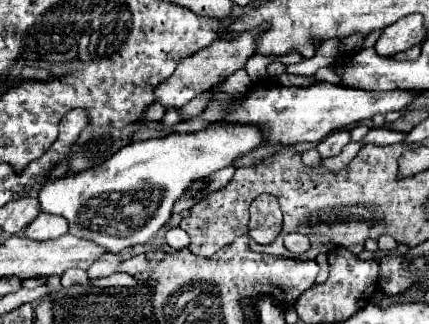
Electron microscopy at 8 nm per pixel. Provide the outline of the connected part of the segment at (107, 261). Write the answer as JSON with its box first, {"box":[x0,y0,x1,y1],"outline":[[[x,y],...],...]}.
{"box":[88,253,122,279],"outline":[[[108,253],[108,255],[104,255],[102,259],[98,259],[98,261],[88,269],[88,275],[90,275],[90,279],[106,277],[106,275],[114,273],[114,271],[118,269],[118,265],[120,265],[120,263],[122,263],[122,261],[118,259],[118,255]]]}

